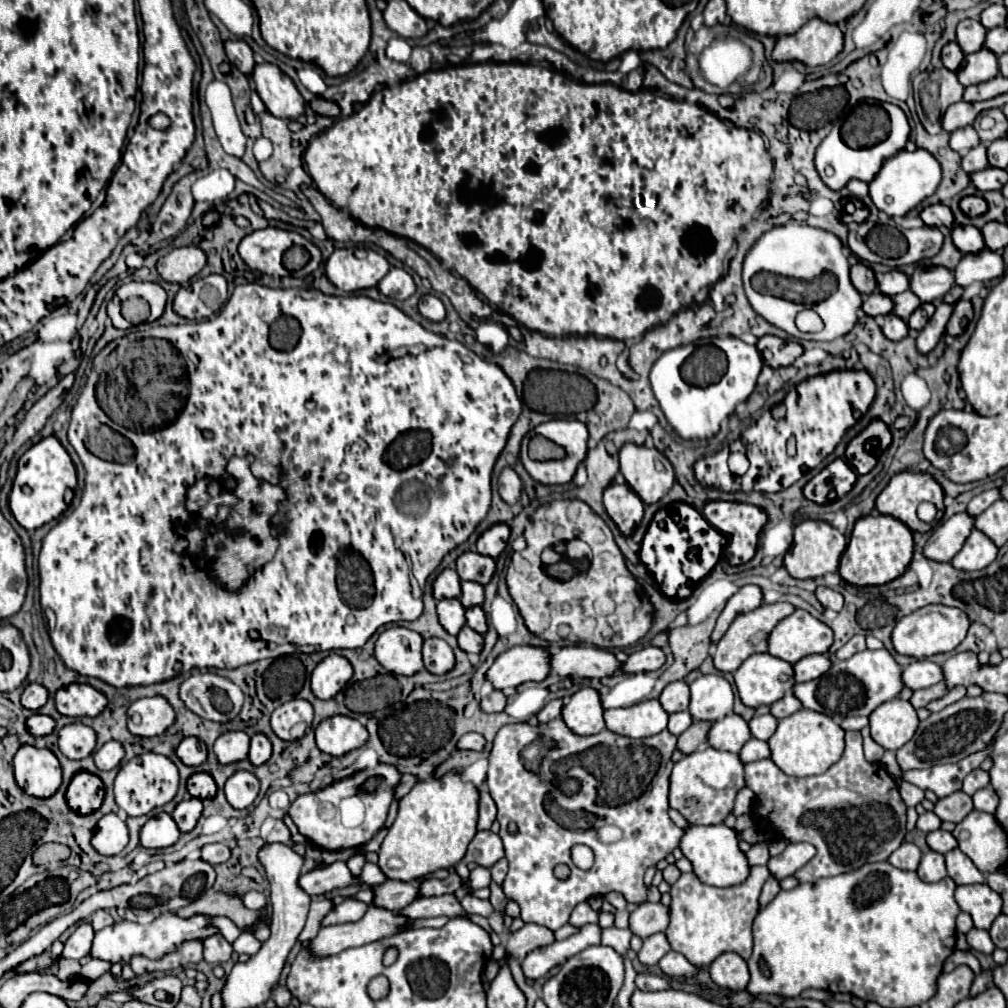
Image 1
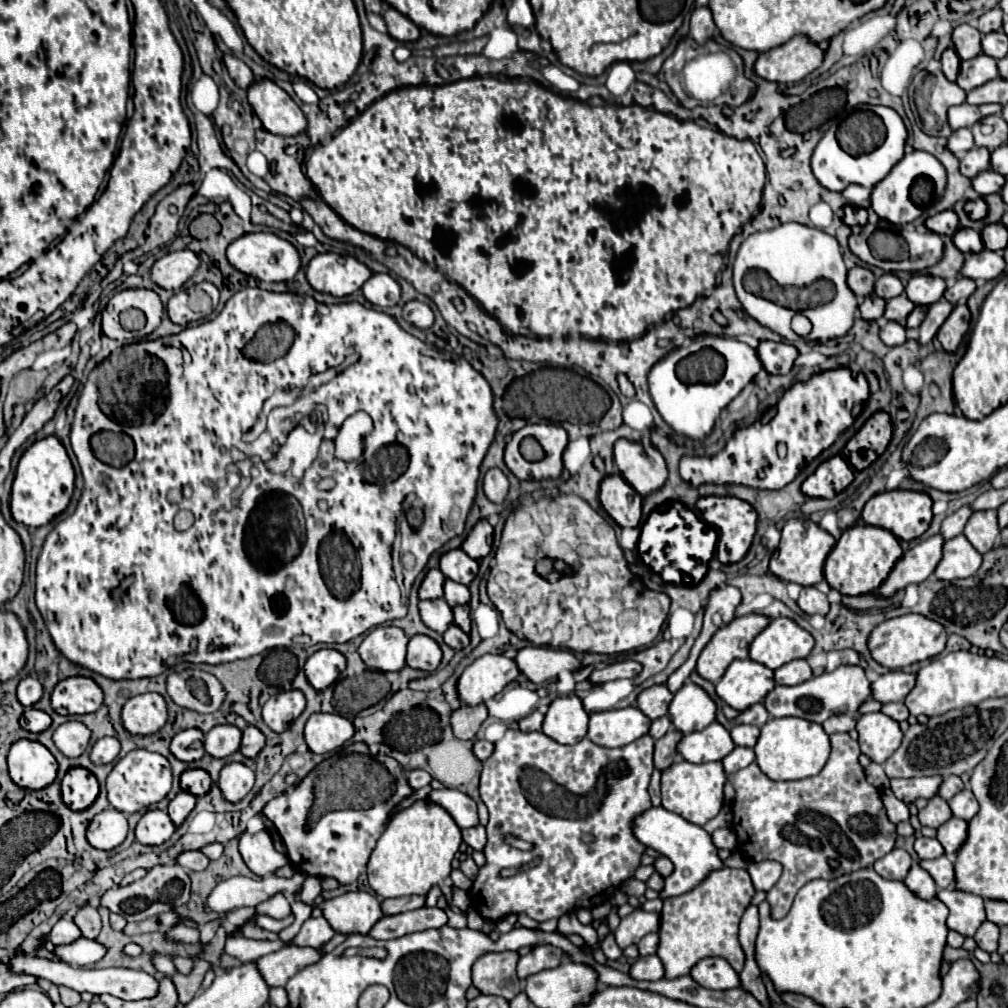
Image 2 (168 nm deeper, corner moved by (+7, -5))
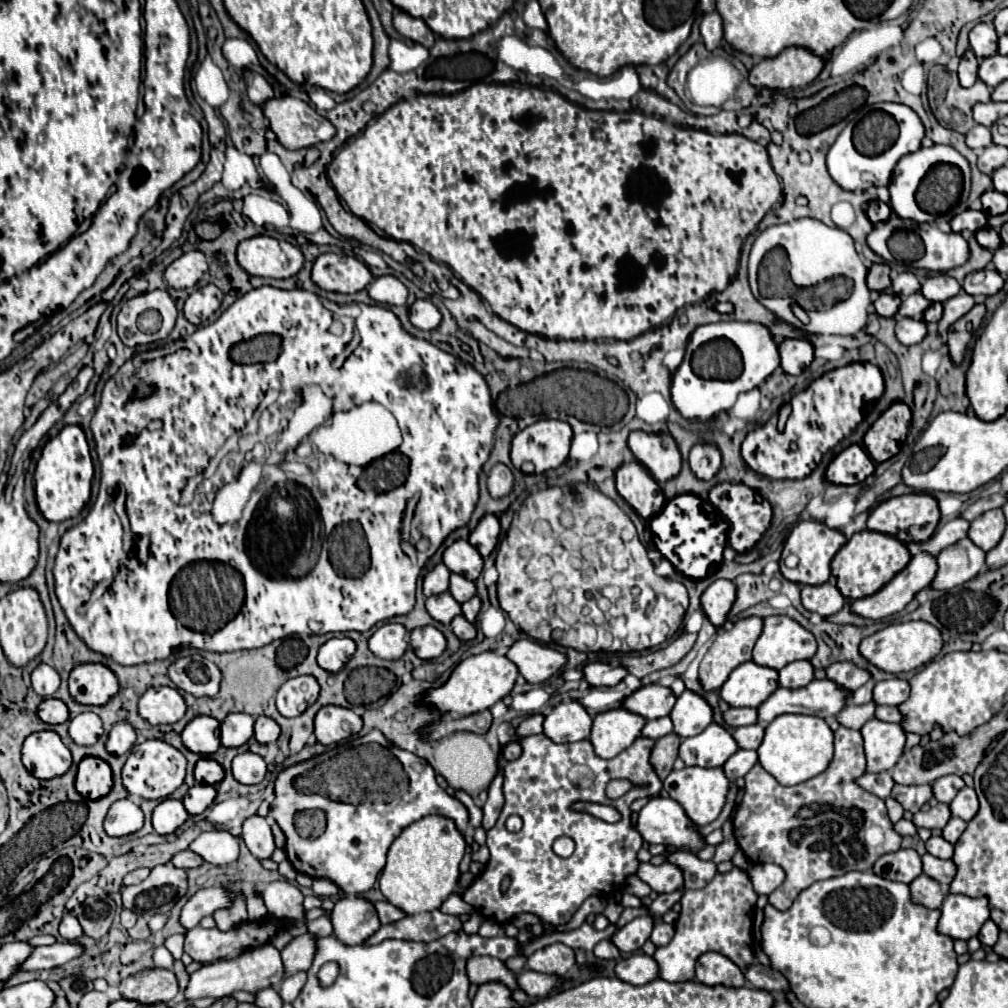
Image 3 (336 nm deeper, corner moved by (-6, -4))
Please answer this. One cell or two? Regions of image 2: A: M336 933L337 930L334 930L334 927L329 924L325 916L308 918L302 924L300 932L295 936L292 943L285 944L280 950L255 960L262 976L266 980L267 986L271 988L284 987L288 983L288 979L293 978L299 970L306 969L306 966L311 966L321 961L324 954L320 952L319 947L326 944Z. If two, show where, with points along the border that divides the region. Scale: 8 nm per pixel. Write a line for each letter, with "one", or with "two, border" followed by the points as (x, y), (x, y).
A: two, border (290, 943), (304, 946), (318, 947)

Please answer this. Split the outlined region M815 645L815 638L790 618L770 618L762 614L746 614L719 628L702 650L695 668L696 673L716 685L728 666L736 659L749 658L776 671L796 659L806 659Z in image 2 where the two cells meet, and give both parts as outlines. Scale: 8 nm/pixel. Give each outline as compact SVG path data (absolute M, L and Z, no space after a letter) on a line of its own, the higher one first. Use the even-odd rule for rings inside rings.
M755 613L734 617L730 624L719 628L707 646L704 647L697 661L696 673L716 685L720 678L724 676L732 661L749 658L750 644L770 624L770 621L770 618Z
M774 618L750 644L749 657L776 671L796 659L806 659L815 645L815 638L790 618Z

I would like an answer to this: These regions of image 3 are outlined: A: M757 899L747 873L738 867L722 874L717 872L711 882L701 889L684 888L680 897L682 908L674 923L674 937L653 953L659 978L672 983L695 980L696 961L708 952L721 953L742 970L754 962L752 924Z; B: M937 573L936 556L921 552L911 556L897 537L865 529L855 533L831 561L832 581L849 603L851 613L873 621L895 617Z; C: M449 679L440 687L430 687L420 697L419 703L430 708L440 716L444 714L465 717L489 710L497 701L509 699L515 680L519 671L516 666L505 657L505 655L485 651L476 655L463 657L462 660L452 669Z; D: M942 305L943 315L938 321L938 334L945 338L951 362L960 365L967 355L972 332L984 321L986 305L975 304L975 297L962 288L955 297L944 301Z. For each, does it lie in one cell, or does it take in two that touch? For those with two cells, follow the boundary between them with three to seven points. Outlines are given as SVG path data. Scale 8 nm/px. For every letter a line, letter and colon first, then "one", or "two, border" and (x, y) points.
A: one
B: two, border (911, 556), (908, 563), (875, 592), (847, 601)
C: one
D: two, border (975, 304), (947, 330), (946, 337)

